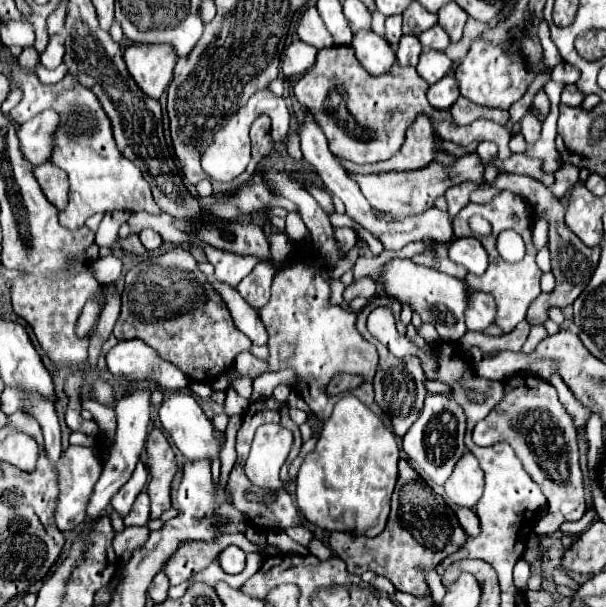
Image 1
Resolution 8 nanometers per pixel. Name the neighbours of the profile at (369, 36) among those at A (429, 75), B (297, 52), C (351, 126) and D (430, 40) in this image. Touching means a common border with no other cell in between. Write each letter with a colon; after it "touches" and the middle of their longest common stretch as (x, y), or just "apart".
A: apart
B: apart
C: touches (364, 67)
D: apart

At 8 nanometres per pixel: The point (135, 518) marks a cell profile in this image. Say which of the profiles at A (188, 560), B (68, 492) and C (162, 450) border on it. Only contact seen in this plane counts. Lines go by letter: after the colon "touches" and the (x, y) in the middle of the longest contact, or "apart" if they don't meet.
A: apart
B: apart
C: touches (150, 503)

